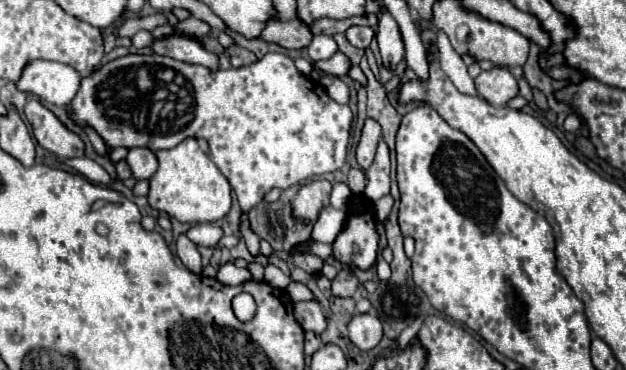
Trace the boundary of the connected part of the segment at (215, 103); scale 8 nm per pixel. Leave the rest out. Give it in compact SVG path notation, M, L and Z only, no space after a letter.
M156 53L124 55L82 77L80 89L68 107L70 119L82 129L92 127L110 149L146 147L150 151L158 151L172 149L186 137L204 137L210 145L212 161L228 179L238 197L242 209L240 233L252 255L260 253L260 249L258 235L252 231L248 221L248 211L274 187L284 191L300 181L322 173L332 173L342 167L346 161L352 123L350 107L336 103L328 97L320 83L298 73L294 61L286 53L266 53L260 61L248 67L226 71L208 71L206 67L188 65Z

